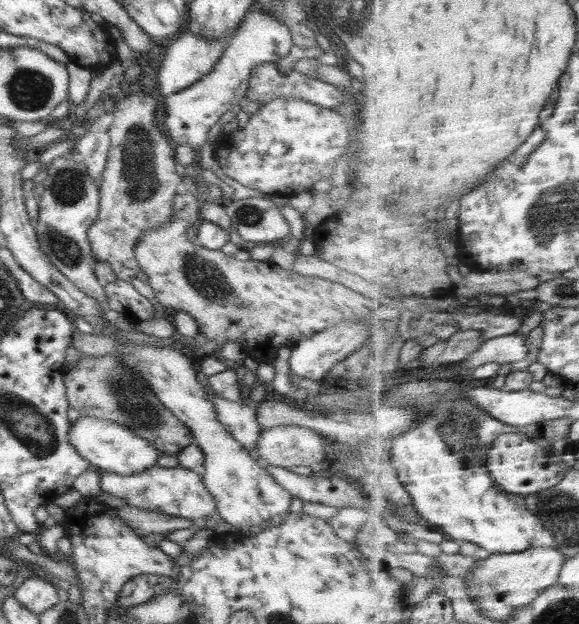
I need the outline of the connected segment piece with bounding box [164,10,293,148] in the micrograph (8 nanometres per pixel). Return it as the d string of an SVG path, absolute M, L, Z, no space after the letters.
M249 10L238 28L227 38L226 50L218 58L214 68L193 85L164 98L164 113L166 113L164 124L166 124L166 132L173 146L192 145L200 148L204 145L212 125L216 124L226 112L237 110L240 101L247 96L249 78L253 68L267 62L279 64L280 60L288 56L292 46L293 40L288 25L278 22L278 18L274 18L272 14L266 14L264 10Z

